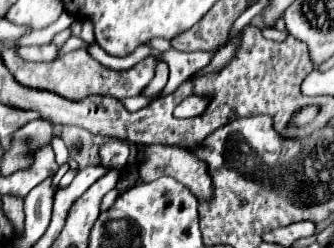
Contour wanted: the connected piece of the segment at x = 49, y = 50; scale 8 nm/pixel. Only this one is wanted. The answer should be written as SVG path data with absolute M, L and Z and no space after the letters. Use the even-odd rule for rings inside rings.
M50 43L50 45L41 46L23 46L20 47L18 54L26 61L54 61L60 53L60 47Z

